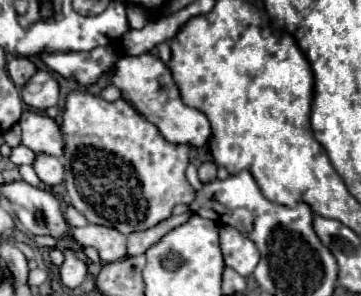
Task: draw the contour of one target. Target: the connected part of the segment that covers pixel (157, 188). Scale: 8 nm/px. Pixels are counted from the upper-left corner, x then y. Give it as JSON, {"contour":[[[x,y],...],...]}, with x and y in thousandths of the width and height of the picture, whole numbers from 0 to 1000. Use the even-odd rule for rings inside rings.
{"contour":[[[199,307],[183,328],[177,382],[172,382],[172,449],[183,463],[183,510],[166,530],[183,591],[177,618],[188,639],[194,693],[211,699],[249,753],[316,767],[338,787],[399,780],[476,726],[482,693],[493,686],[532,686],[537,679],[537,632],[515,611],[515,564],[521,564],[521,490],[476,490],[449,470],[443,443],[404,402],[393,402],[343,334],[327,341],[288,341],[283,328]]]}

